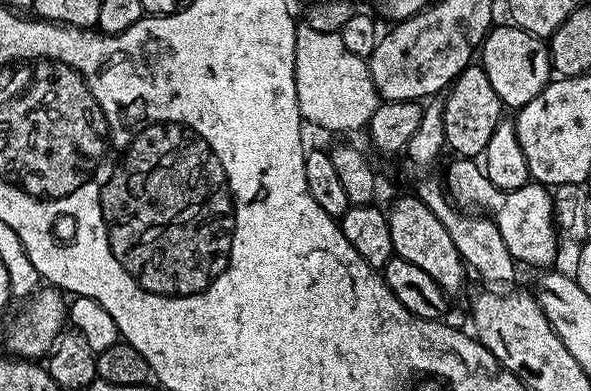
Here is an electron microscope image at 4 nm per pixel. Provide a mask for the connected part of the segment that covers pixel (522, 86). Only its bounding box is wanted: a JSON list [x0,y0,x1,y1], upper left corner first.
[480,22,550,110]

